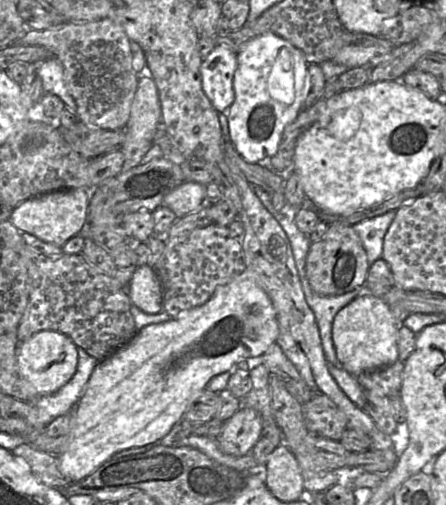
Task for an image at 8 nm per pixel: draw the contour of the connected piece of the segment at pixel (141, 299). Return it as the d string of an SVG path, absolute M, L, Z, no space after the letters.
M147 264L136 267L127 292L132 304L143 312L156 314L163 310L162 284L155 267Z

